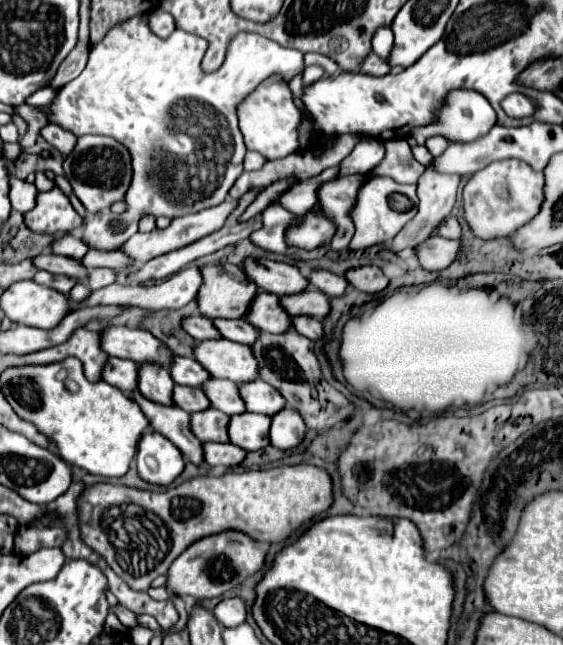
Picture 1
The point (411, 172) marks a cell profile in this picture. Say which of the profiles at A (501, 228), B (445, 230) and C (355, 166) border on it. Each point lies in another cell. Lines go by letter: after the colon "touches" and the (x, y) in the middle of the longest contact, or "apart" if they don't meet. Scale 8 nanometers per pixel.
A: apart
B: apart
C: touches (383, 157)

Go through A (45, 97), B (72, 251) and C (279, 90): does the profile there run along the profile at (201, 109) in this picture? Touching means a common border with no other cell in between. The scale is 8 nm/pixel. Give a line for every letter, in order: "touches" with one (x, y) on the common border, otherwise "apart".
A: touches (50, 102)
B: touches (84, 241)
C: touches (244, 99)

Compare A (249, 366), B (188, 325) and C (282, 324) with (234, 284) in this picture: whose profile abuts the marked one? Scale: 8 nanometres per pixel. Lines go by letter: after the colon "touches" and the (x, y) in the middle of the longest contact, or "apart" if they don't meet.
A: apart
B: touches (206, 316)
C: touches (250, 303)

